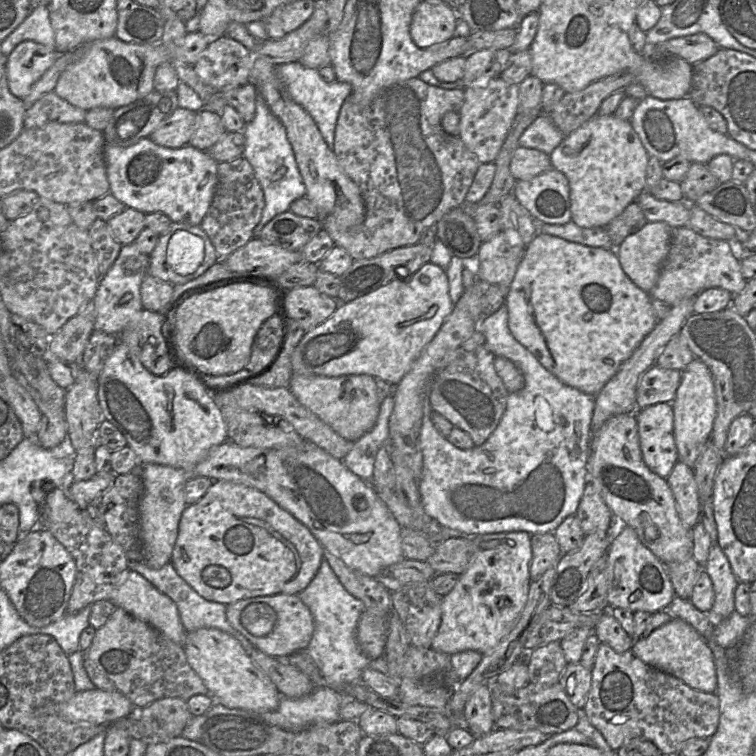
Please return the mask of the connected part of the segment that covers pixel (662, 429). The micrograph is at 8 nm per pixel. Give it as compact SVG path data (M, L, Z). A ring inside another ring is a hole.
M658 403L642 408L635 419L644 463L653 473L667 479L678 462L671 404Z

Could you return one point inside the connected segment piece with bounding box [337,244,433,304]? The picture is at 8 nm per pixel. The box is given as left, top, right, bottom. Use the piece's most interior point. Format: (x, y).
(363, 276)

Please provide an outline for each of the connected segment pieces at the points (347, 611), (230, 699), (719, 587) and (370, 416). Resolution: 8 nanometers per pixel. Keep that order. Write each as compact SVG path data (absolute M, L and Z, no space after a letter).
M325 558L313 580L298 596L314 620L313 636L305 651L318 666L326 686L341 690L360 681L362 672L368 667L388 675L384 656L370 660L361 653L356 641L356 629L365 606L344 589Z
M214 628L187 632L183 649L189 665L203 680L215 702L254 713L277 709L282 695L231 635Z
M718 543L711 545L704 569L711 579L715 594L713 607L707 613L715 626L735 611L734 594L739 582Z
M366 374L320 377L293 375L289 389L297 400L329 425L335 432L349 441L356 441L375 425L381 398L376 379Z

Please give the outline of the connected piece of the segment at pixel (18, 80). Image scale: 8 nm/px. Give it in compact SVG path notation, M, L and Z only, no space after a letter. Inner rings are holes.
M25 40L7 56L6 75L10 92L23 99L32 85L54 63L57 51L40 43Z

